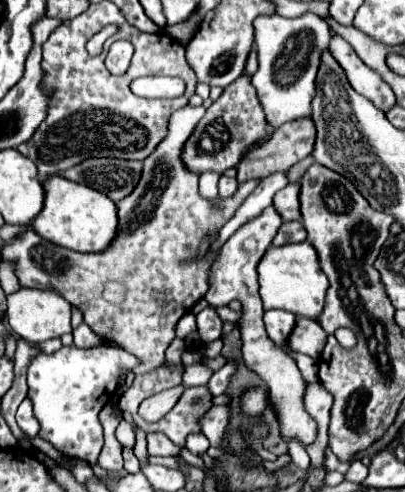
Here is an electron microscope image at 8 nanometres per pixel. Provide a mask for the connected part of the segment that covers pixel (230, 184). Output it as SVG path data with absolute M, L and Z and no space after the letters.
M225 175L219 177L219 195L221 197L231 197L237 191L237 187L239 187L237 179L229 179Z

